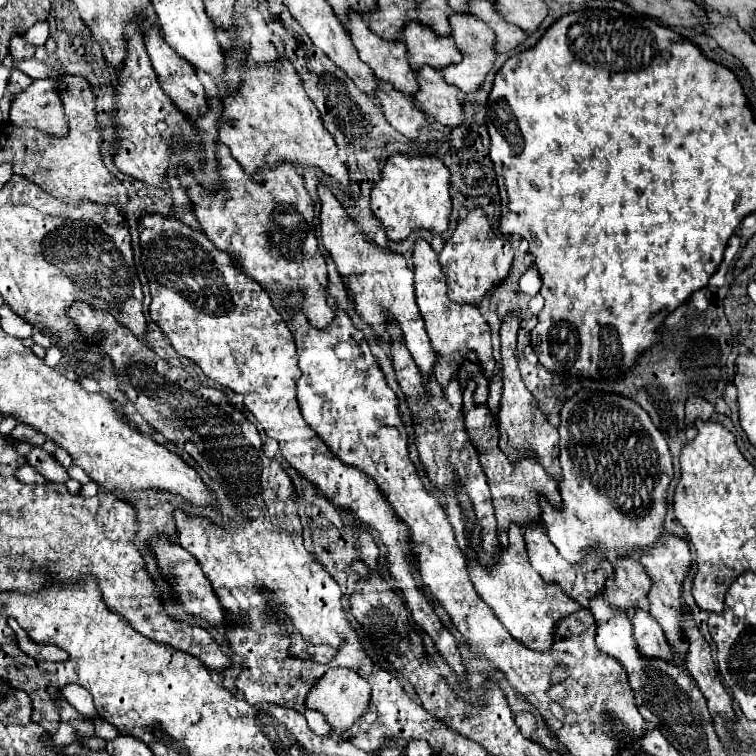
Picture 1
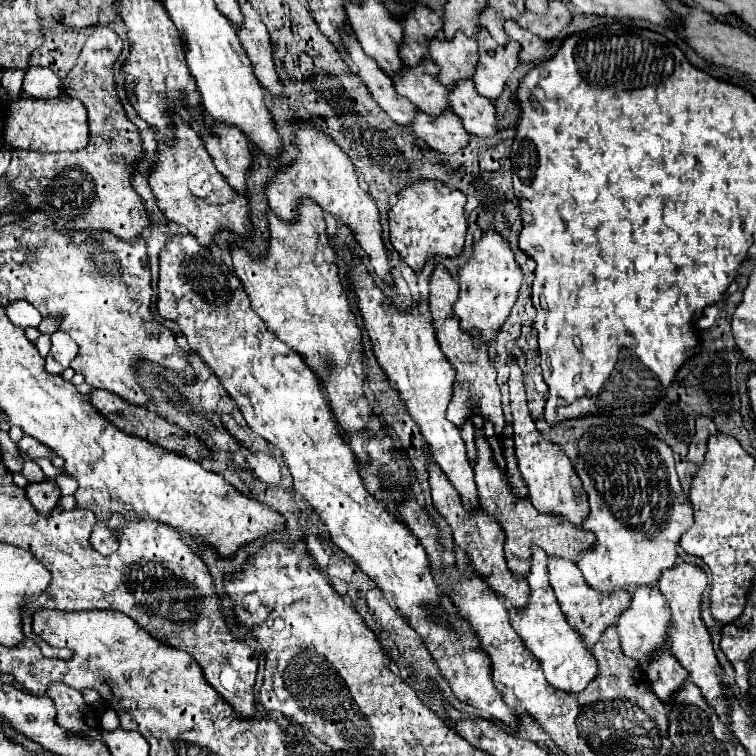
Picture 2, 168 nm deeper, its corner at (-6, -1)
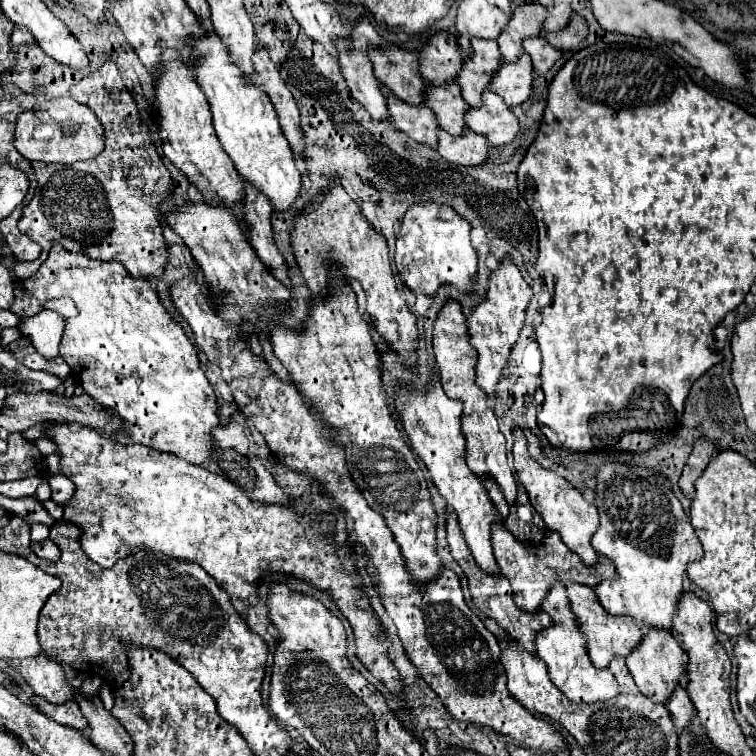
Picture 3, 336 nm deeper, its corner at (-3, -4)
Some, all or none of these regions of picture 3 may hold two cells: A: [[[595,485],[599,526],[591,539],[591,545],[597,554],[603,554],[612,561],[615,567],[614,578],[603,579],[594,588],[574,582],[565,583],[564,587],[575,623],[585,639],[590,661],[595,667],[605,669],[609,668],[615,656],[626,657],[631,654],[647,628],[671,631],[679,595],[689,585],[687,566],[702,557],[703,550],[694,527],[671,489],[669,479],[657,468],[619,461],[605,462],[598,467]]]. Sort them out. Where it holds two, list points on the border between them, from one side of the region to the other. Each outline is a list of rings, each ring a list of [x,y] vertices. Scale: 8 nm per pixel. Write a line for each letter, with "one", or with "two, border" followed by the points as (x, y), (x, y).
A: two, border (593, 588), (597, 601), (609, 613), (630, 615), (645, 629)

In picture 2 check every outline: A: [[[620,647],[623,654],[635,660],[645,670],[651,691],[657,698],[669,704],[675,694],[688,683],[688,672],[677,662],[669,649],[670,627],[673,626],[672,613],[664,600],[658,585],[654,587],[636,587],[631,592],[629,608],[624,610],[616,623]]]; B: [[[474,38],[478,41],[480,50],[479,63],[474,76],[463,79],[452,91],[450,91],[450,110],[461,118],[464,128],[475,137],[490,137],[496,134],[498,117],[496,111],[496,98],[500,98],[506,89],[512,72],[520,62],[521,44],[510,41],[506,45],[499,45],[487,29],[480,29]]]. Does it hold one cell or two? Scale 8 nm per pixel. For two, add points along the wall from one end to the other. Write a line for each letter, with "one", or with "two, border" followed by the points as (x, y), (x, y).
A: two, border (668, 648), (660, 650), (645, 669)
B: two, border (470, 78), (474, 86), (483, 95), (495, 101)

